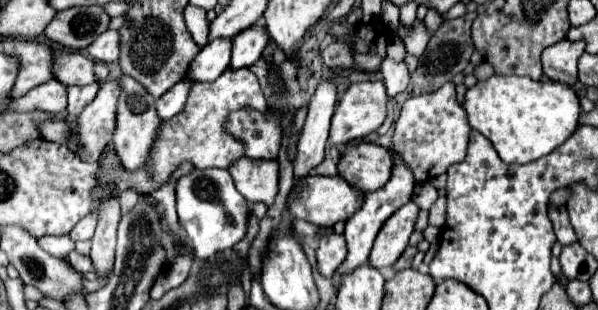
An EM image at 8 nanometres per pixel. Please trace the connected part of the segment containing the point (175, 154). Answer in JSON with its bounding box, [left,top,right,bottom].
[92,68,266,214]

